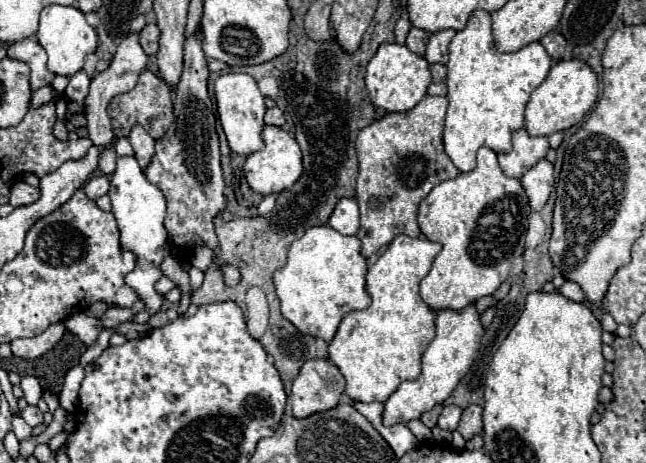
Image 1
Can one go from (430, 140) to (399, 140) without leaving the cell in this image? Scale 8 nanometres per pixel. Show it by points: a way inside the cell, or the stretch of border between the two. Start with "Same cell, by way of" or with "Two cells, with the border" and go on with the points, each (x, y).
Same cell, by way of (415, 138)

